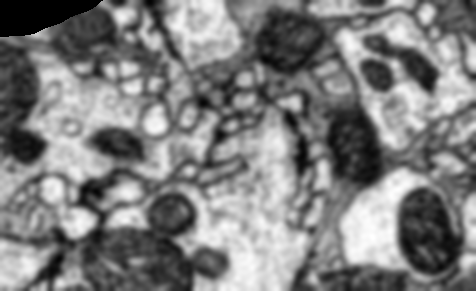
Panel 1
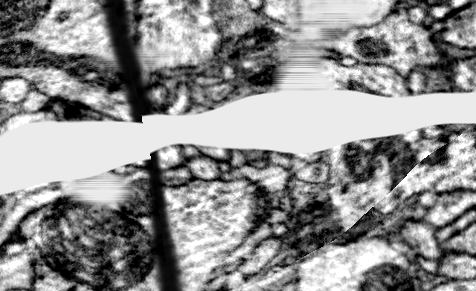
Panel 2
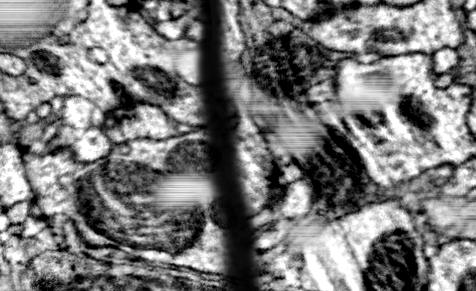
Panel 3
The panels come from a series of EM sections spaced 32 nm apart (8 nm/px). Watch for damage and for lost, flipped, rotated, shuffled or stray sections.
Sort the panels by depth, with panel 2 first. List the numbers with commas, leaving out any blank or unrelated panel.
2, 1, 3

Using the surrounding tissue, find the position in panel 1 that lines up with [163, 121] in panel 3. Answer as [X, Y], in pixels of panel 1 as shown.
[135, 182]

